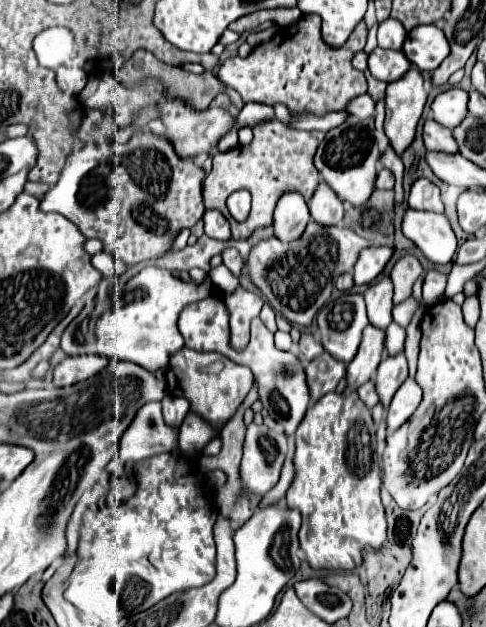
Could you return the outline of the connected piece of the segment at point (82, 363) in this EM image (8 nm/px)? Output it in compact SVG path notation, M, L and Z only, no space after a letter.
M66 356L56 368L54 368L54 380L52 384L56 388L72 386L76 382L84 382L92 378L94 374L102 372L108 364L108 358L98 358L98 356Z

